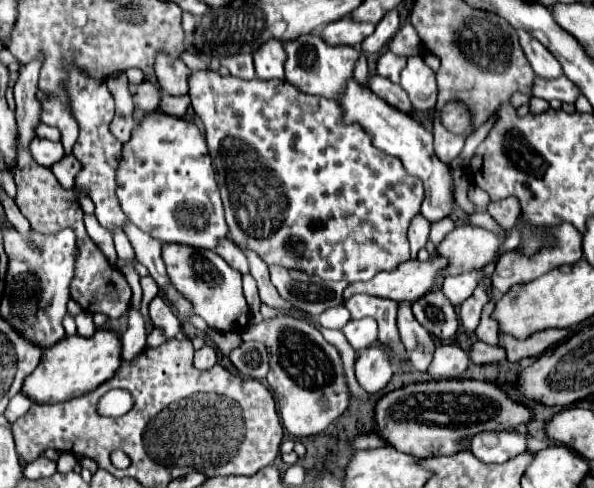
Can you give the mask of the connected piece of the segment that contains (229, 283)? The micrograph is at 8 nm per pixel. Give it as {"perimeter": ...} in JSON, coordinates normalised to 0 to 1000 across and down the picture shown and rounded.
{"perimeter":[[[274,500],[274,537],[281,545],[281,566],[288,582],[325,619],[328,643],[338,648],[348,668],[369,680],[409,680],[419,664],[419,627],[406,590],[406,557],[396,557],[365,516],[322,508],[311,500]]]}

